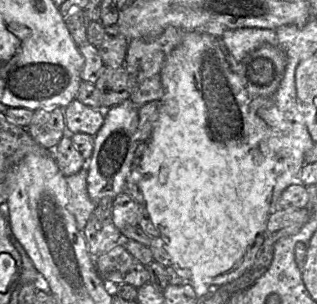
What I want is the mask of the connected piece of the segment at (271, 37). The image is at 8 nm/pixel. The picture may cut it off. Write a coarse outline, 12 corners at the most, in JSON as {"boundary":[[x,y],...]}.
{"boundary":[[224,30],[223,45],[237,62],[262,45],[278,46],[276,30]]}

